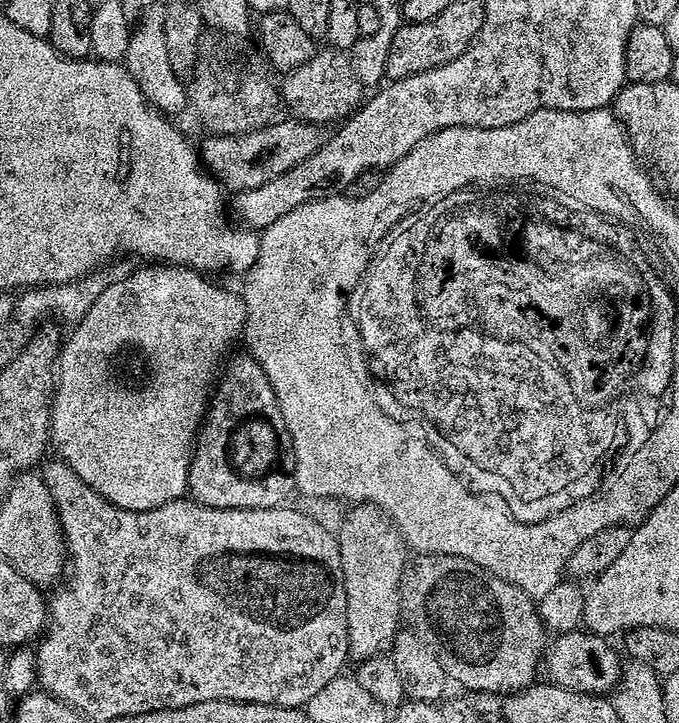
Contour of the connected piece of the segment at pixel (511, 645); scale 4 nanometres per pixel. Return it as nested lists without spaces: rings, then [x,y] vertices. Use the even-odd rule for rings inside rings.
[[[431,554],[409,559],[402,574],[400,610],[403,623],[430,646],[453,685],[461,684],[468,692],[515,694],[537,683],[536,671],[541,671],[550,645],[550,633],[544,627],[539,607],[518,586],[482,570],[473,560]]]

